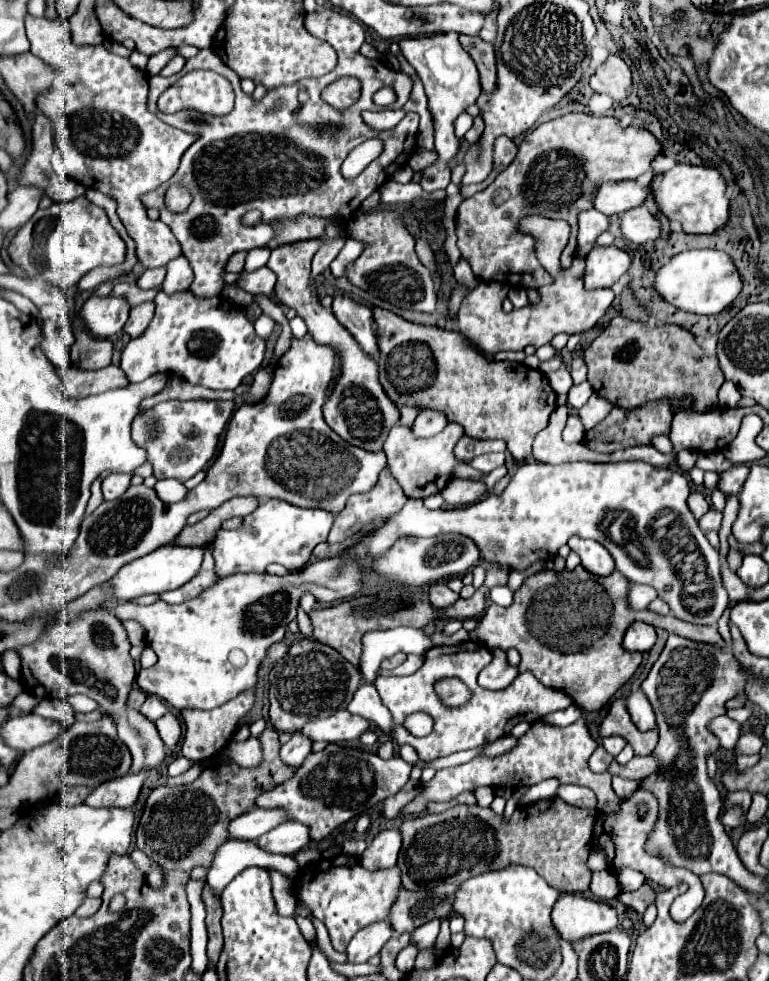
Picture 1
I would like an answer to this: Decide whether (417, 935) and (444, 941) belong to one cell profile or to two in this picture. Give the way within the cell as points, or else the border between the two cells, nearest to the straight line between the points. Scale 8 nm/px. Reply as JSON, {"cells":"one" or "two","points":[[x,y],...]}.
{"cells":"two","points":[[435,949],[436,938],[438,937],[440,931],[441,919]]}

